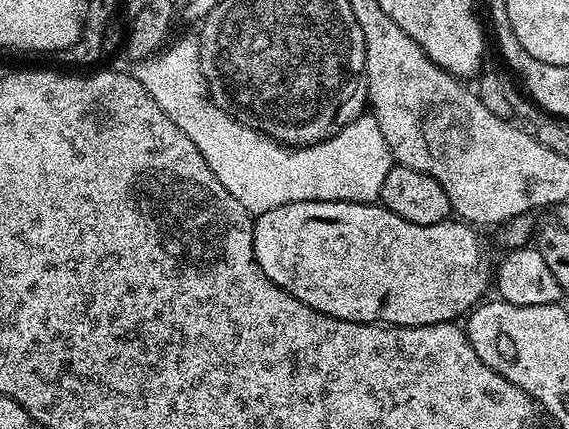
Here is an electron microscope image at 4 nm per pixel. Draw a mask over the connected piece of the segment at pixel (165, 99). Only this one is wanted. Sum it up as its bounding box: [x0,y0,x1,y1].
[132,37,392,216]

